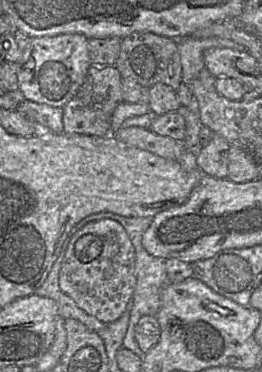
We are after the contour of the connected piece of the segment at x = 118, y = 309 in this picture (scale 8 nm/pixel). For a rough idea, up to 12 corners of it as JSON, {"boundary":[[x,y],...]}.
{"boundary":[[119,222],[72,237],[59,286],[116,321],[132,299],[135,249]]}

